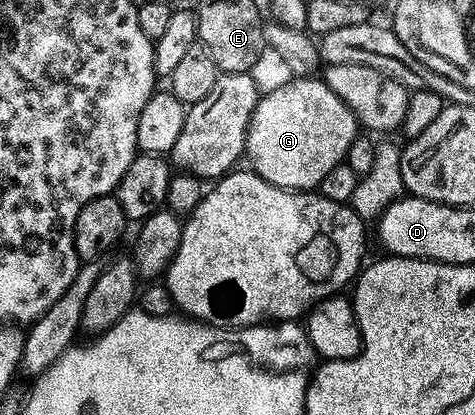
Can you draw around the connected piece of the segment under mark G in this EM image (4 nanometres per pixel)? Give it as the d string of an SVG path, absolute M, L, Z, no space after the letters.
M300 79L300 80L287 80L277 87L275 90L266 91L260 97L259 102L255 106L255 110L251 113L251 118L247 121L247 139L245 141L245 158L249 163L250 169L258 174L269 184L276 186L281 190L294 190L296 192L311 192L314 191L321 184L321 180L333 169L334 166L340 165L344 161L343 158L347 154L347 149L351 146L351 141L355 138L355 130L357 131L357 123L355 118L352 117L349 110L340 99L330 90L323 80L314 79Z

